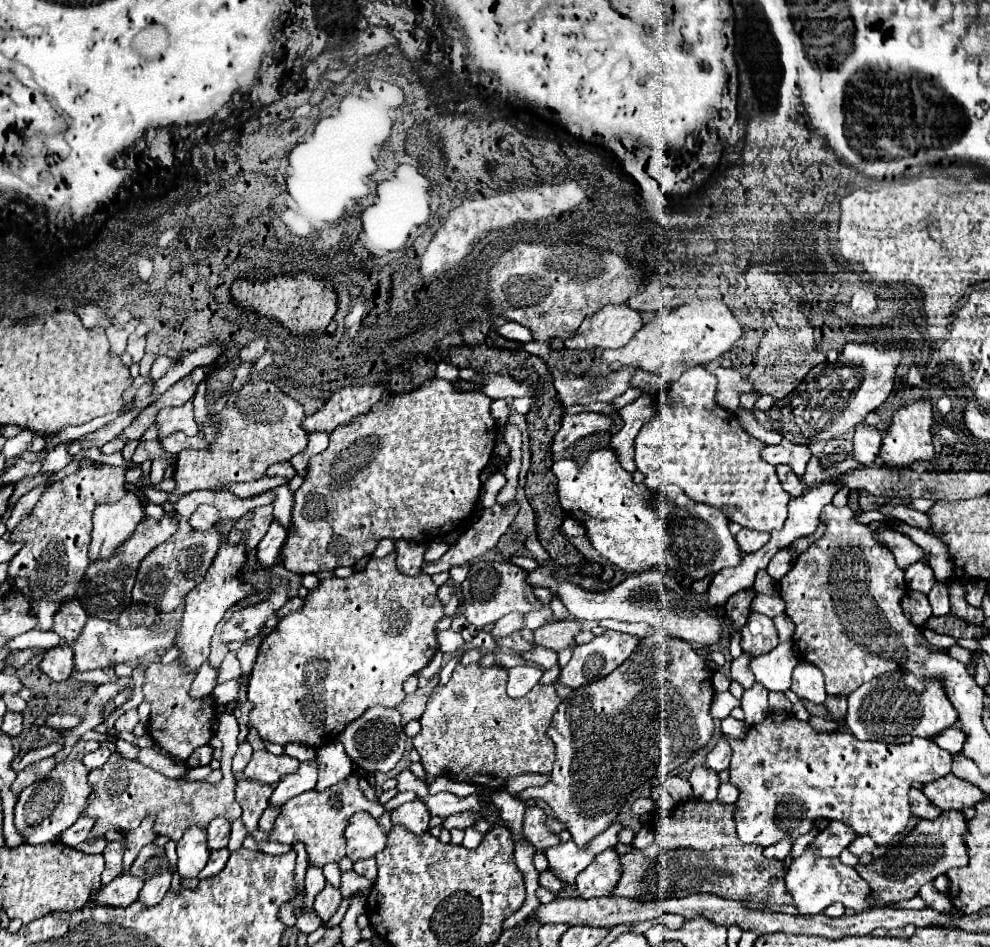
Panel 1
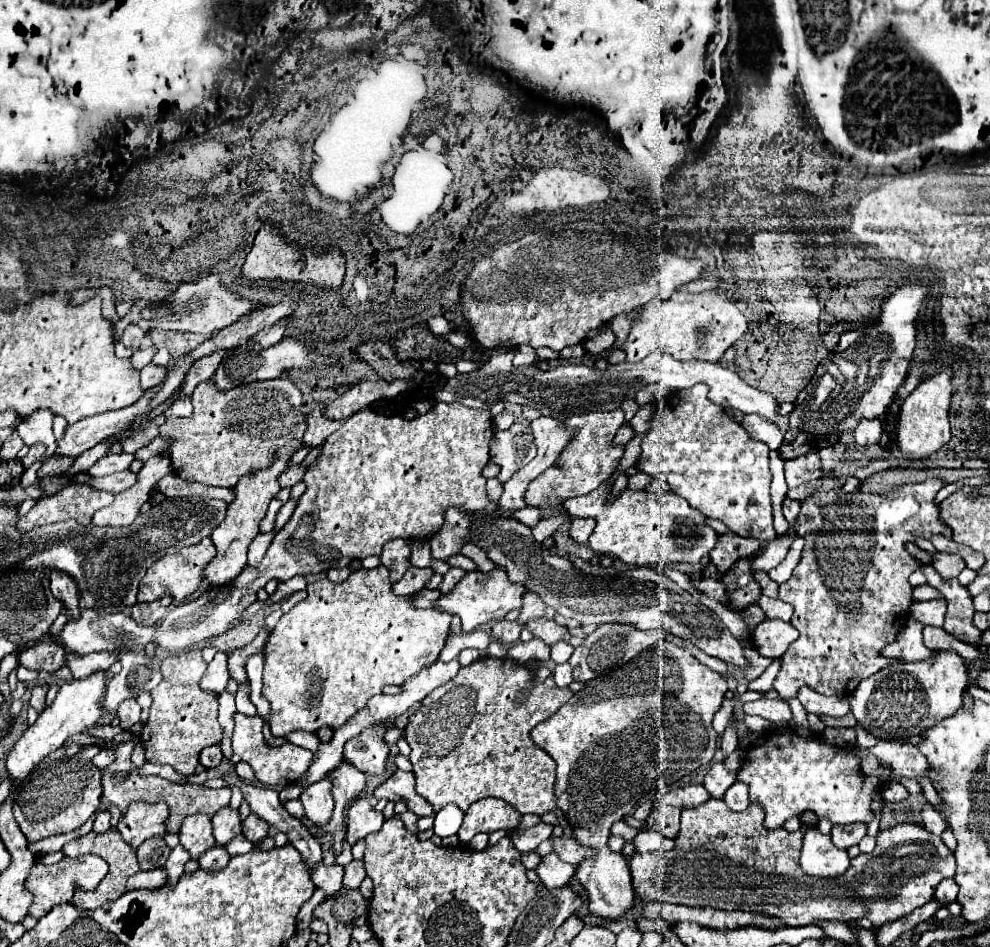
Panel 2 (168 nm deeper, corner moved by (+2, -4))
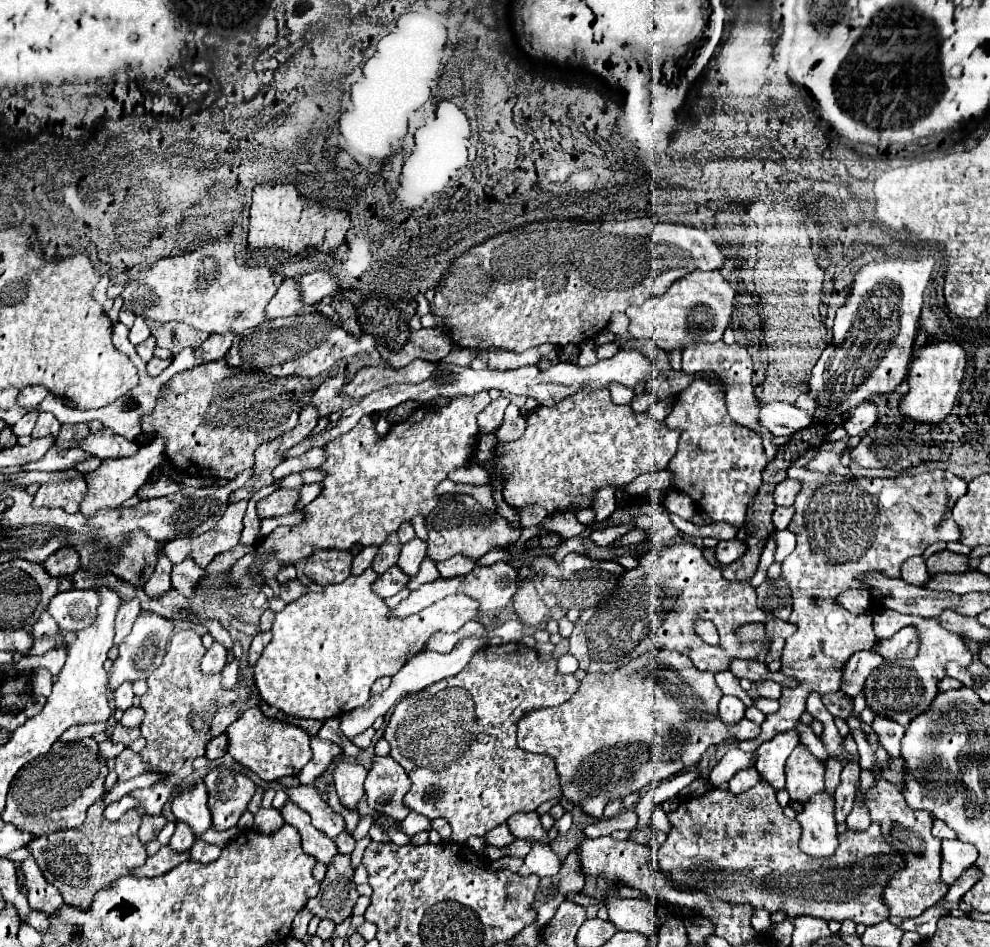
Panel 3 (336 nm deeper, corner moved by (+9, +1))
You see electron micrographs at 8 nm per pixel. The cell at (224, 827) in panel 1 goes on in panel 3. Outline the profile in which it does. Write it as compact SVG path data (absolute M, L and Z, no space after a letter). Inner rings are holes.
M226 765L214 767L204 777L204 783L210 793L208 807L212 813L212 827L216 831L234 827L246 811L246 805L256 791L256 783L246 773Z

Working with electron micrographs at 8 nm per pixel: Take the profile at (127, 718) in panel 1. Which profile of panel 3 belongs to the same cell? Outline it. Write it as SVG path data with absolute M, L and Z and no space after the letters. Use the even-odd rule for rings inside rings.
M122 683L116 691L114 691L114 701L116 701L116 707L118 709L130 709L132 707L132 683Z

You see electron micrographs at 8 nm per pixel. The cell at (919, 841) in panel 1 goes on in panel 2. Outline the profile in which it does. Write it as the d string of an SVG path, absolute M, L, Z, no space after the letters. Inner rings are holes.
M709 798L697 808L681 812L681 828L675 838L675 848L669 852L657 850L649 854L635 854L629 860L633 892L643 902L673 902L685 906L713 906L719 910L745 910L779 916L787 926L807 926L815 920L849 922L869 918L873 926L895 922L911 914L915 908L927 904L937 884L943 878L953 878L957 862L943 840L925 830L923 824L897 824L877 834L877 846L871 854L851 858L849 870L837 880L821 880L803 874L799 868L799 850L803 842L801 832L787 832L783 828L767 830L763 826L763 808L751 804L743 812L733 812L723 800Z

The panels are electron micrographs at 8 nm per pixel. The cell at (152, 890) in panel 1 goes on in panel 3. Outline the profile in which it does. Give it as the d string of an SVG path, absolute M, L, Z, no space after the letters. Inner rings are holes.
M176 823L176 831L172 835L170 847L176 851L186 851L194 845L194 835L190 835L190 827L186 827L186 823Z

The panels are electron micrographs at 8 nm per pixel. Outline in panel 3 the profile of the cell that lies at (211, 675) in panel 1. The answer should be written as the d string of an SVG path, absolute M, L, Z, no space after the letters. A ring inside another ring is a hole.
M212 643L212 647L206 651L206 655L202 657L202 671L204 673L216 673L216 671L222 671L222 667L226 665L226 647L220 645L220 643Z

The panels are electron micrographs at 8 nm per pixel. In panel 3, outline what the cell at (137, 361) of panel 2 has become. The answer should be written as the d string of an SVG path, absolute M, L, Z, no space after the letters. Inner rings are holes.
M136 317L134 325L130 327L130 333L128 333L130 343L132 343L132 345L138 345L138 343L142 343L142 339L146 339L148 335L150 335L150 329L148 329L146 321L144 321L142 317Z

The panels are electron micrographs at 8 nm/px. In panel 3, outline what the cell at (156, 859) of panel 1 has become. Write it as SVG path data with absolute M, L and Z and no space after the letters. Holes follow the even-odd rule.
M142 815L142 825L140 825L140 841L148 843L156 839L160 829L166 825L164 815Z

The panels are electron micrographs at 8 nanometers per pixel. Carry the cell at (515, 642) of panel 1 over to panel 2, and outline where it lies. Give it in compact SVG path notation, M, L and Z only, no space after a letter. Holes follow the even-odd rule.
M507 620L497 622L491 630L493 640L497 640L505 646L513 646L515 642L519 642L519 632L521 632L521 626L517 622L507 622Z

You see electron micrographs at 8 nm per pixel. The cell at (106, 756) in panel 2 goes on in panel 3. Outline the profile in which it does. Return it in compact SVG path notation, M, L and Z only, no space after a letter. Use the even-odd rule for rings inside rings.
M106 739L104 743L100 743L100 755L102 755L104 759L118 757L124 749L126 749L126 745L124 745L124 743L112 743L110 739Z

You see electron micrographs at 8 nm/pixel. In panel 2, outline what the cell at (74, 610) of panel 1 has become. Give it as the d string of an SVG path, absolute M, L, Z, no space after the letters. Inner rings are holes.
M51 572L49 578L51 578L53 596L63 602L63 612L67 614L69 620L77 620L77 616L81 614L77 584L65 572Z

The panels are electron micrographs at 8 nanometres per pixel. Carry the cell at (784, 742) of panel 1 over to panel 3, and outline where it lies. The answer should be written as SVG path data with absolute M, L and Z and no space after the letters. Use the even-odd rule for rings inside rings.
M798 745L786 761L786 791L792 801L806 803L812 795L824 789L824 769L818 759Z

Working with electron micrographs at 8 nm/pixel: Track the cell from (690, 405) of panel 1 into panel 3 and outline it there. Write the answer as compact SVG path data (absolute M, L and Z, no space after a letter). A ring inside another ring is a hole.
M696 377L676 397L674 409L666 417L666 423L668 423L668 427L682 429L682 435L680 435L678 451L676 451L674 459L670 461L668 469L674 473L672 485L676 489L684 491L686 495L690 495L692 501L704 513L708 513L714 521L726 521L726 523L734 525L736 529L740 529L744 525L744 517L746 517L746 509L750 505L750 499L754 499L754 495L762 483L762 471L764 471L768 461L764 455L762 439L756 433L748 431L746 427L734 423L734 419L730 419L730 415L726 411L726 403L724 403L724 393L726 393L726 385L722 379L718 379L718 377Z

